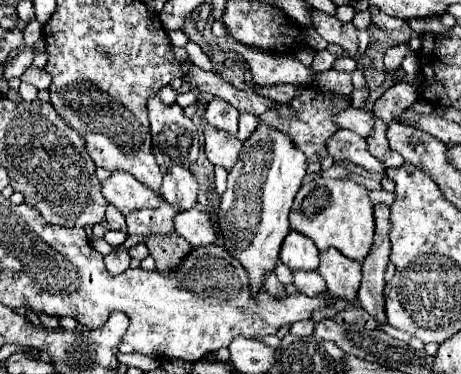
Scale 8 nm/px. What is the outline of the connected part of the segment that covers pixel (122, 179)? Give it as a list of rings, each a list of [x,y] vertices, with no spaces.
[[[114,172],[112,178],[104,180],[102,196],[108,200],[108,204],[116,206],[124,216],[140,208],[158,208],[162,202],[150,188],[140,184],[128,172]]]

